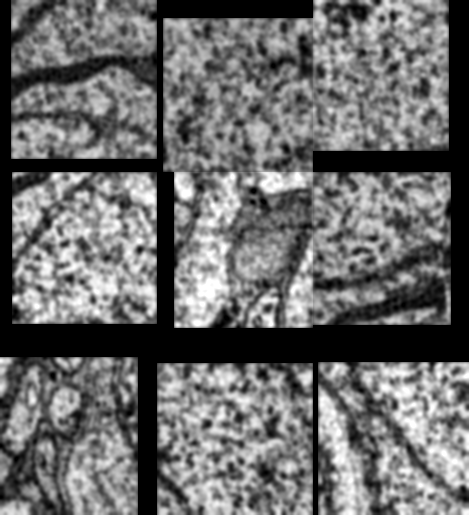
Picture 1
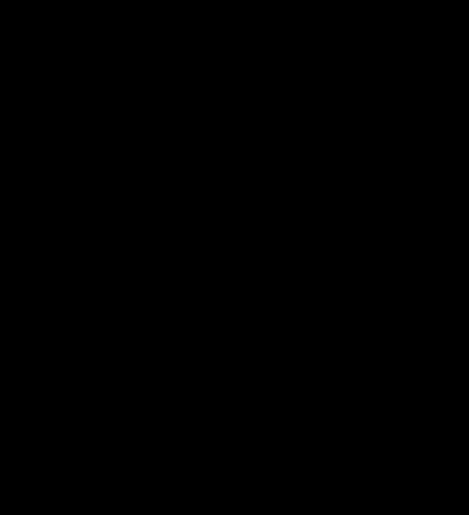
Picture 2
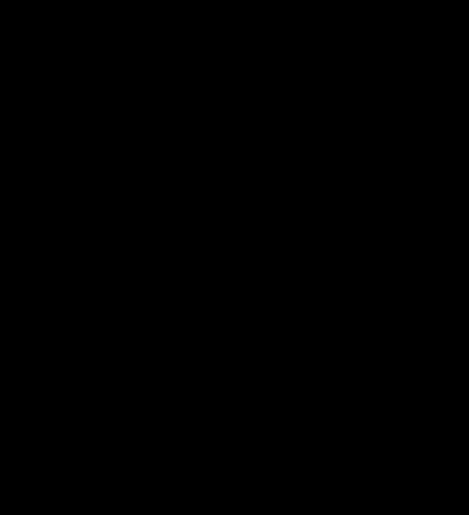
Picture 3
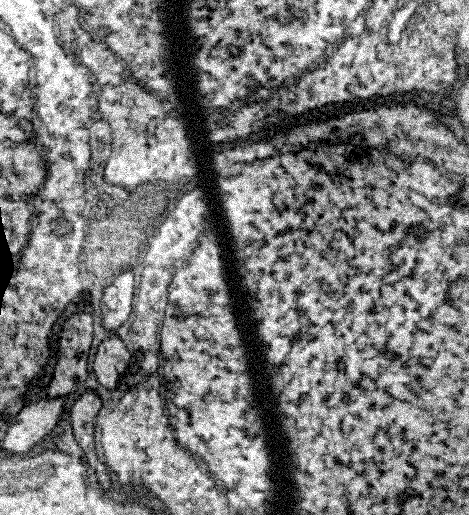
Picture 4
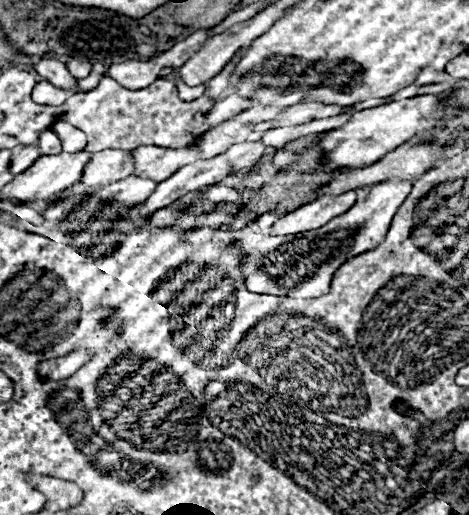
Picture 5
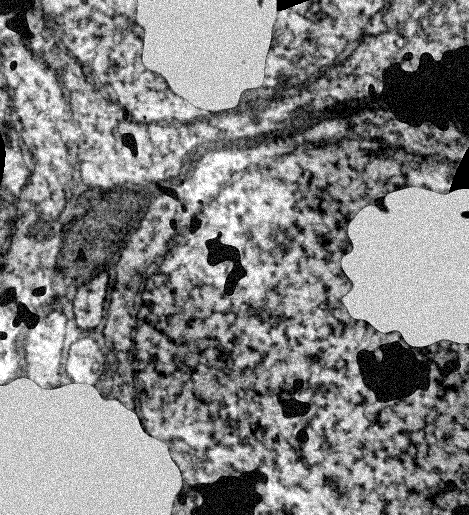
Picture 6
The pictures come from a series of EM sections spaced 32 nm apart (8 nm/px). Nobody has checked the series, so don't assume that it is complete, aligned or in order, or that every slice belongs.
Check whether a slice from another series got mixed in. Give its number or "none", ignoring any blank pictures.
5

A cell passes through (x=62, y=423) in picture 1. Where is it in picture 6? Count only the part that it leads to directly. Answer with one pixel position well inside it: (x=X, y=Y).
(x=85, y=367)

